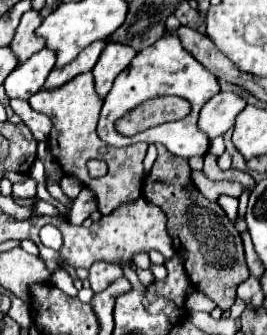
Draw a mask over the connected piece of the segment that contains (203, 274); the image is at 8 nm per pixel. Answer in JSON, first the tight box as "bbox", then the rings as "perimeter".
{"bbox":[142,144,248,310],"perimeter":[[[156,144],[156,148],[158,158],[150,168],[148,176],[144,178],[142,196],[166,214],[166,226],[174,242],[174,250],[186,258],[186,272],[194,288],[202,290],[208,298],[212,298],[218,308],[230,310],[236,300],[238,284],[248,278],[240,232],[228,220],[226,212],[218,206],[218,202],[210,202],[202,194],[198,194],[190,178],[188,160],[170,154],[160,144]]]}

